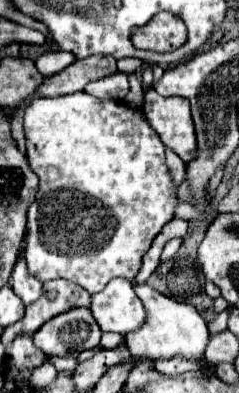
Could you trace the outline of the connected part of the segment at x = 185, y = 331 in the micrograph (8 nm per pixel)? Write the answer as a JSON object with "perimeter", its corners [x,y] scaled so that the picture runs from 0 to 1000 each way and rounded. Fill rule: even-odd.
{"perimeter":[[[615,720],[565,725],[565,746],[598,766],[615,802],[607,802],[607,822],[582,837],[523,852],[548,903],[623,903],[632,913],[724,908],[741,898],[774,903],[782,913],[849,908],[874,868],[874,842],[866,842],[858,812],[824,796],[808,776],[690,756],[682,746],[657,746],[649,735],[632,735]]]}

